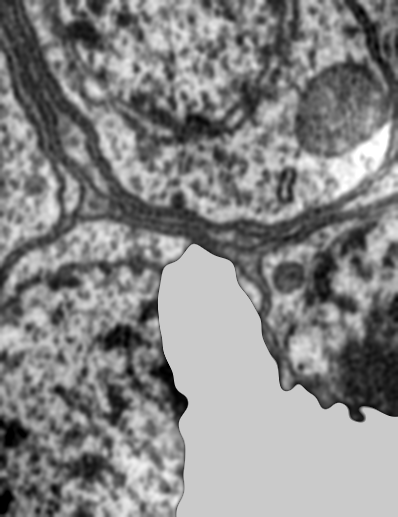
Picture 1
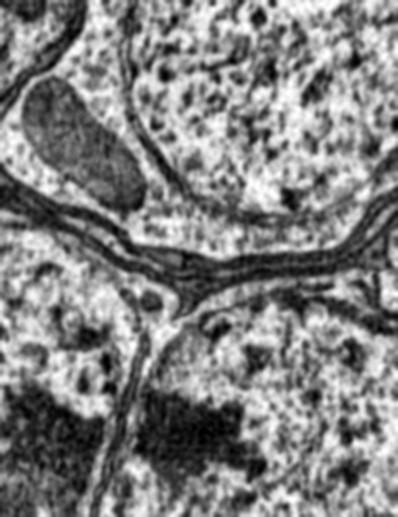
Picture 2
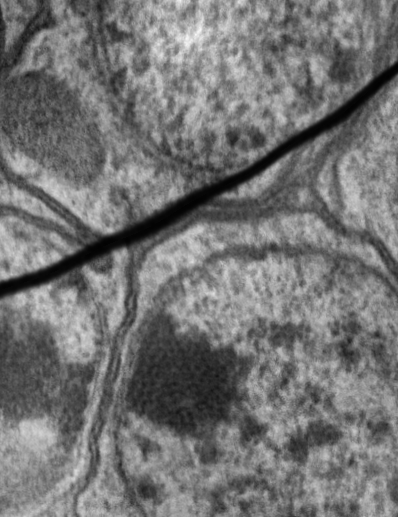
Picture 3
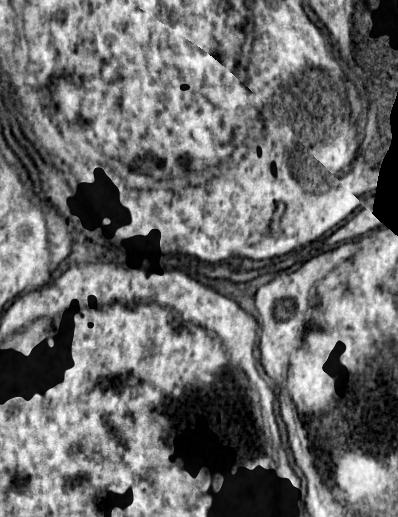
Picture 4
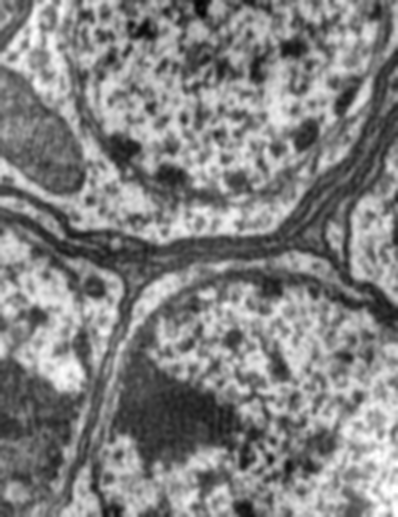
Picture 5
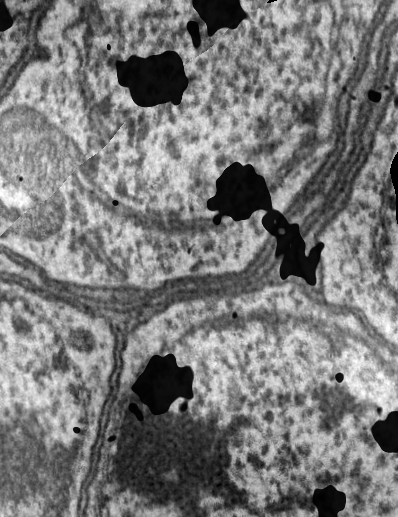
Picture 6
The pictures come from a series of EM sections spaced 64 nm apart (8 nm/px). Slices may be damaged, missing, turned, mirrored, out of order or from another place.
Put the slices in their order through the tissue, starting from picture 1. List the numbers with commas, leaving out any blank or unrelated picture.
1, 4, 3, 6, 5, 2

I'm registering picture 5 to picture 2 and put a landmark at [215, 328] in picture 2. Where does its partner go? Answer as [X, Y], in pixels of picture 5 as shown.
[190, 305]

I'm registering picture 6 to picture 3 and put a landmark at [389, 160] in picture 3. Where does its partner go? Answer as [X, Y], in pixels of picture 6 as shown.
[367, 230]

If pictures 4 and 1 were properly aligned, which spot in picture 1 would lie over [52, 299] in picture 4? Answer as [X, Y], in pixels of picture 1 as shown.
[56, 255]

